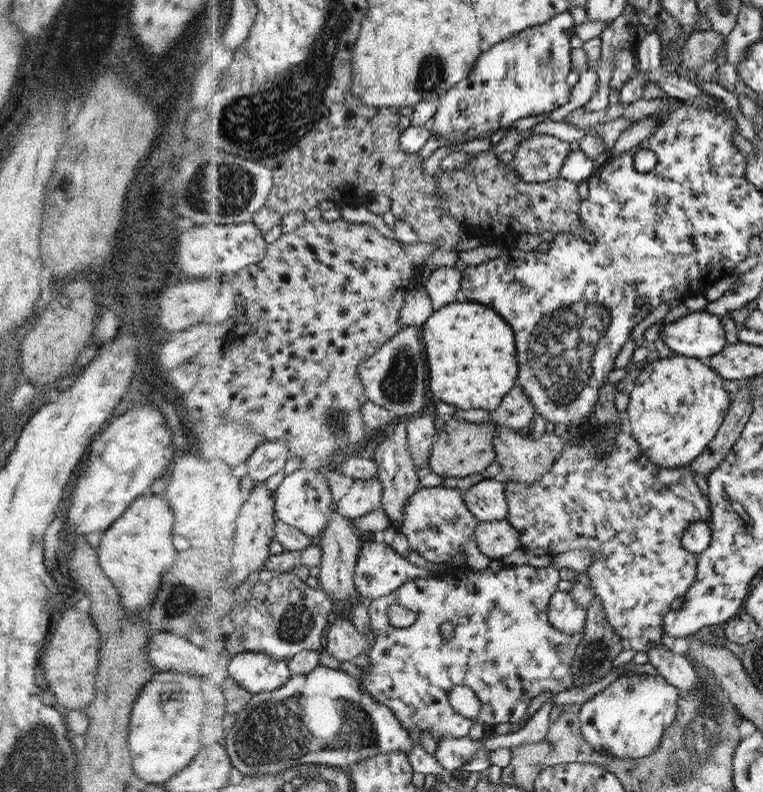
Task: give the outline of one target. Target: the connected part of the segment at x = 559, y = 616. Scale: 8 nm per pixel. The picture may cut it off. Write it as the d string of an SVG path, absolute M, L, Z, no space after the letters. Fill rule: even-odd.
M556 591L552 595L552 608L548 606L547 616L552 616L552 624L568 634L576 634L585 628L587 609L580 607L566 591Z

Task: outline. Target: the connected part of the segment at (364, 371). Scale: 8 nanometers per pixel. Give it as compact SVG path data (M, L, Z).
M410 326L402 330L398 336L382 345L379 351L369 356L359 368L359 376L363 380L366 392L372 402L385 406L394 415L406 416L418 414L426 410L426 390L428 390L428 374L426 374L426 352L422 344L422 330Z

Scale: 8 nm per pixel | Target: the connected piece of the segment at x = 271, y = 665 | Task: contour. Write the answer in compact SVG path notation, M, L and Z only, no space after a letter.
M244 651L234 656L229 673L254 695L279 690L295 676L289 661L254 651Z

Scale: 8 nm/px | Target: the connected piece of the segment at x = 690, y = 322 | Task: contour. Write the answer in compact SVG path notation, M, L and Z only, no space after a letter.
M694 311L663 327L663 342L676 355L709 358L727 346L721 317Z

